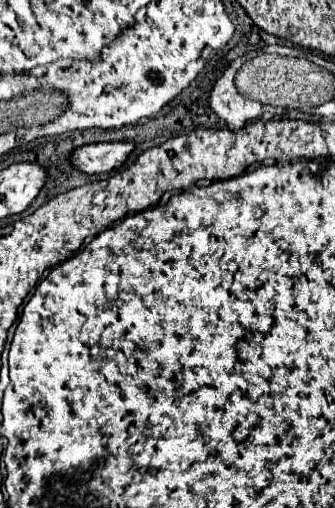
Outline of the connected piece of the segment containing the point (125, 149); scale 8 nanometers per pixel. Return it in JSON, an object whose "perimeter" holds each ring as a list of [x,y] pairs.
{"perimeter":[[[119,141],[119,143],[93,143],[93,145],[85,145],[79,147],[73,155],[71,155],[71,163],[89,175],[95,173],[109,173],[119,169],[127,157],[131,155],[131,151],[135,149],[133,143],[129,141]]]}

